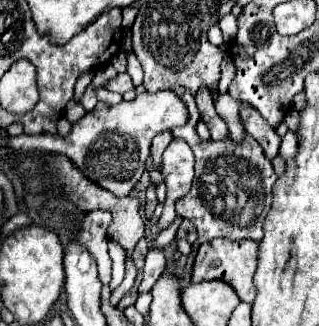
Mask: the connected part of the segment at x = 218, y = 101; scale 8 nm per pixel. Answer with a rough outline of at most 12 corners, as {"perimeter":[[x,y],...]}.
{"perimeter":[[216,92],[214,108],[228,122],[232,140],[246,136],[240,102]]}

